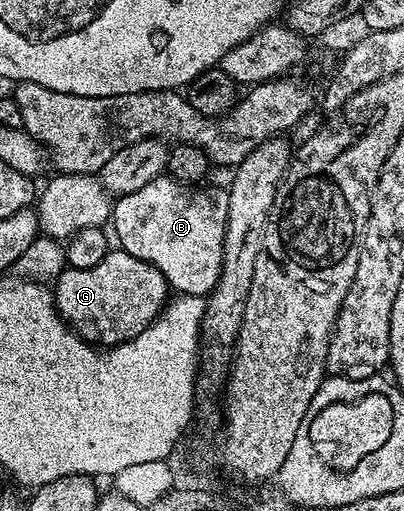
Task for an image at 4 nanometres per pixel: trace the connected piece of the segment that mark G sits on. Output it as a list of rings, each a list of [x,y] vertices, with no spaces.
[[[114,248],[95,267],[62,269],[55,279],[57,311],[66,326],[98,346],[121,345],[150,328],[171,297],[164,274],[151,263]]]

